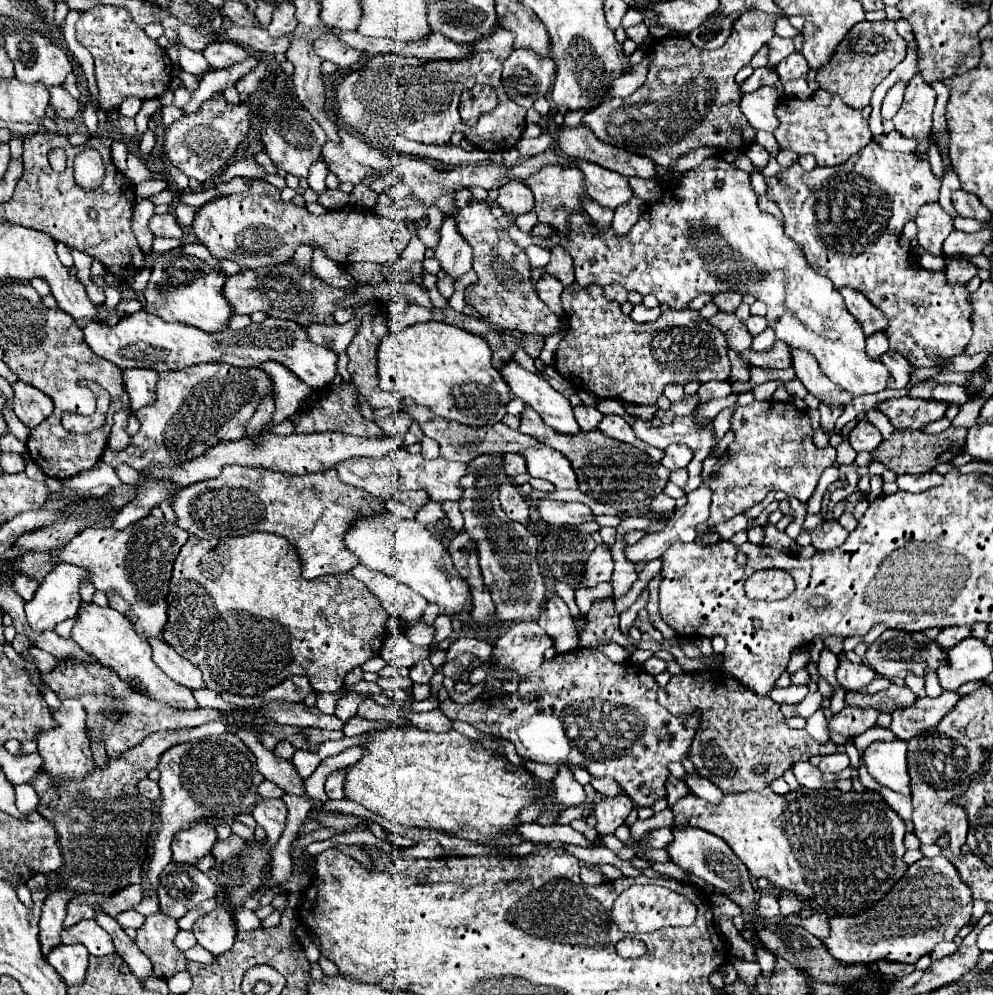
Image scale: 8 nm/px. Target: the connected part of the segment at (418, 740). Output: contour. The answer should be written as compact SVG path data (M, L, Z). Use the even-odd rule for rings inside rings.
M393 726L379 732L371 730L365 748L365 756L357 764L349 766L349 772L345 776L345 798L355 800L367 810L405 828L417 826L439 830L447 836L465 838L477 844L519 846L523 844L523 838L519 838L519 834L507 834L507 830L515 830L515 826L521 824L521 810L535 804L541 806L543 816L543 808L549 804L545 786L541 786L541 782L531 772L527 772L525 768L507 770L507 756L495 758L495 754L483 750L479 742L465 738L455 730L449 730L447 734L415 730L415 726Z

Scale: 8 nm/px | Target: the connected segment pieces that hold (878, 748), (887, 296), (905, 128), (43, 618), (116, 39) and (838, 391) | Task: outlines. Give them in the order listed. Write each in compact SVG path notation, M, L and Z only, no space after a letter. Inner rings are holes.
M873 742L865 754L867 772L881 784L905 796L911 796L911 778L907 774L907 742Z
M871 138L871 142L869 142L863 150L859 150L859 154L851 156L847 162L843 162L843 164L839 164L839 166L815 166L813 170L807 172L807 170L803 170L799 164L793 164L791 168L781 170L775 178L771 178L771 180L767 182L767 196L779 206L779 210L781 210L783 216L785 216L785 220L783 220L785 234L787 234L793 242L797 242L797 244L803 248L805 258L807 258L807 262L811 264L811 268L817 270L819 274L827 276L837 288L849 286L849 288L853 288L853 290L859 290L863 296L867 296L867 300L871 300L871 304L873 304L875 308L879 308L879 310L887 316L887 320L889 320L889 326L887 326L887 330L885 330L885 336L889 338L889 348L895 350L895 352L899 352L899 354L903 354L913 366L935 366L935 362L941 360L941 358L947 360L947 358L953 358L953 356L957 356L957 354L963 354L963 350L965 350L965 346L967 346L967 342L971 340L971 334L973 334L973 332L971 332L971 322L969 322L971 304L969 304L969 292L965 290L965 286L951 286L951 284L947 284L945 274L937 274L937 272L929 272L929 270L921 268L919 262L915 260L915 256L899 246L899 236L901 236L901 230L903 230L905 222L913 220L915 214L917 214L917 210L919 210L923 204L937 202L937 200L939 200L939 188L941 188L941 182L939 182L939 178L931 172L931 164L929 164L927 160L923 160L923 158L919 158L919 156L915 156L915 154L887 152L887 150L883 150L883 148L879 146L879 142L877 142L875 138Z
M915 74L905 88L905 98L899 112L893 116L893 124L903 136L915 136L919 140L919 156L925 156L925 148L929 146L933 106L935 90L919 74Z
M59 564L55 566L45 582L39 586L39 590L35 592L35 598L31 598L31 602L25 604L25 612L27 612L27 622L35 628L35 630L53 630L59 622L73 618L81 606L81 584L83 582L91 582L91 574L87 574L87 570L83 570L81 566L75 564Z
M97 4L97 6L81 12L81 16L77 20L77 40L93 54L93 60L95 60L95 76L97 76L97 86L99 86L99 104L101 104L103 110L109 110L113 106L119 106L127 96L135 96L139 100L157 98L171 84L173 62L167 58L167 52L153 38L149 38L143 32L143 28L139 28L131 20L131 14L127 14L127 10L123 10L123 8Z
M791 350L793 354L793 368L797 378L805 384L805 388L817 396L823 404L827 406L847 406L853 400L853 394L847 394L847 390L843 390L841 386L835 386L835 382L831 382L819 362L805 350Z

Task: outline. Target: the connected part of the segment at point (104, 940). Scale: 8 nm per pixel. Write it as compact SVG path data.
M83 920L71 928L65 928L61 932L61 942L63 944L81 942L87 946L87 950L91 950L91 956L105 956L115 950L111 936L95 920Z

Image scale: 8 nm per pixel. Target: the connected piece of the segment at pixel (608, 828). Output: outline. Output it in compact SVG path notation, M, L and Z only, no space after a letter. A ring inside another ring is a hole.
M625 794L617 796L617 798L605 798L603 802L597 802L595 812L593 812L593 816L597 820L597 826L595 826L597 834L601 838L607 836L607 834L613 834L625 822L631 808L633 808L633 802Z

